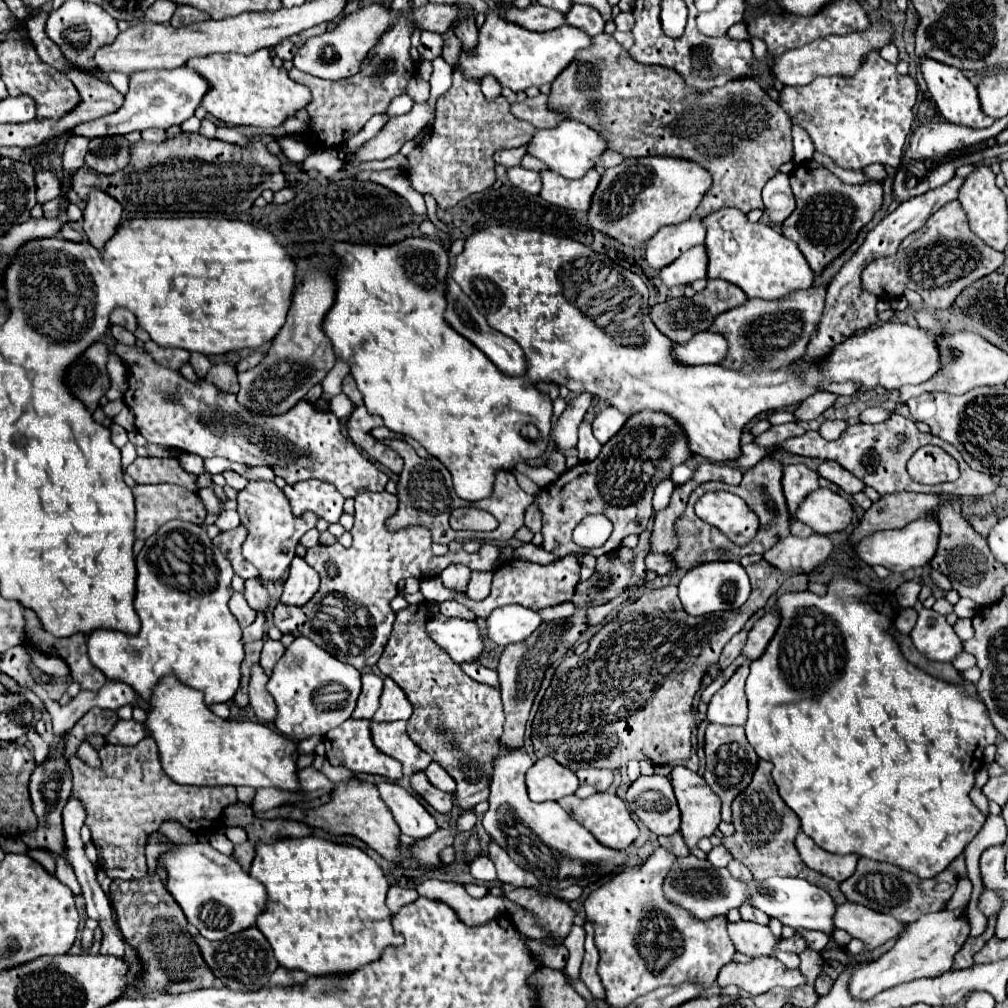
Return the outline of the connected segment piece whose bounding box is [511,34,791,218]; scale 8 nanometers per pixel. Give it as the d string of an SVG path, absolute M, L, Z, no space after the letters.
M609 34L595 36L591 48L587 48L587 52L579 52L579 56L575 56L575 60L567 66L567 70L559 74L559 78L551 86L549 108L547 96L539 94L535 98L525 98L523 102L511 104L511 114L527 120L535 128L553 128L555 124L559 124L559 120L565 120L563 116L575 118L597 130L607 140L607 148L619 152L621 156L673 156L703 166L711 174L713 184L695 210L699 218L723 206L735 206L741 212L749 212L755 208L763 210L763 186L779 172L779 166L791 158L791 120L753 78L739 78L731 84L707 92L687 88L683 84L683 78L675 70L663 66L643 66L631 60L629 52L623 50Z

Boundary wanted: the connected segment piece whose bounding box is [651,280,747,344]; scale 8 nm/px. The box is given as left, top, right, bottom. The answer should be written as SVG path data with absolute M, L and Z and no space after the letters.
M709 280L707 288L703 292L697 292L693 298L679 296L679 298L667 298L665 302L655 304L651 308L651 320L669 340L673 340L675 344L687 344L687 340L691 340L697 332L709 330L715 316L735 306L741 306L745 300L747 300L745 292L739 290L735 284L723 282L723 280Z

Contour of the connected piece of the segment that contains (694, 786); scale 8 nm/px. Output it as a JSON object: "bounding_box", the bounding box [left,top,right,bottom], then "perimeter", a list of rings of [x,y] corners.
{"bounding_box":[671,766,721,848],"perimeter":[[[673,766],[671,770],[671,784],[675,790],[675,798],[681,810],[681,834],[689,848],[695,848],[703,836],[713,836],[721,822],[721,804],[719,798],[707,788],[707,782],[697,772],[685,766]]]}

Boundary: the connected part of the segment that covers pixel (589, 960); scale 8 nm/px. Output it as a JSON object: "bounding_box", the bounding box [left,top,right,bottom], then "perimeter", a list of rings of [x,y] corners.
{"bounding_box":[581,921,605,1000],"perimeter":[[[586,921],[584,929],[586,931],[585,958],[583,958],[583,966],[581,966],[581,982],[591,990],[591,994],[597,1000],[603,1000],[605,998],[605,990],[603,990],[601,980],[597,976],[599,954],[597,954],[597,948],[595,948],[594,944],[594,927],[592,922]]]}

